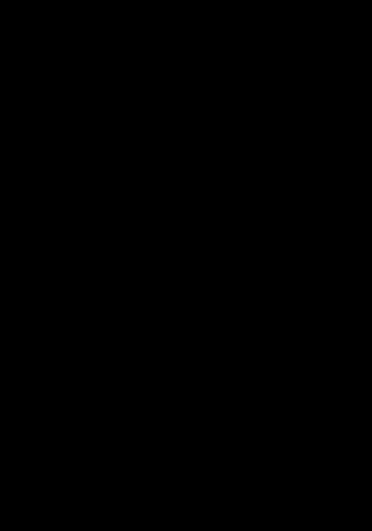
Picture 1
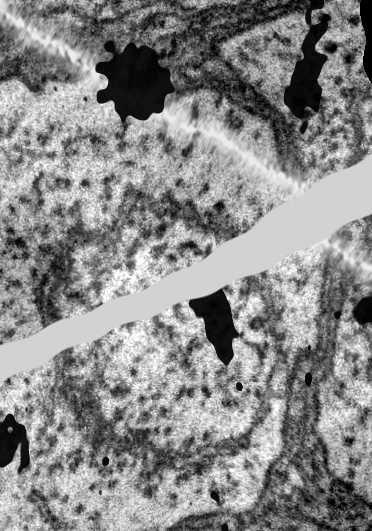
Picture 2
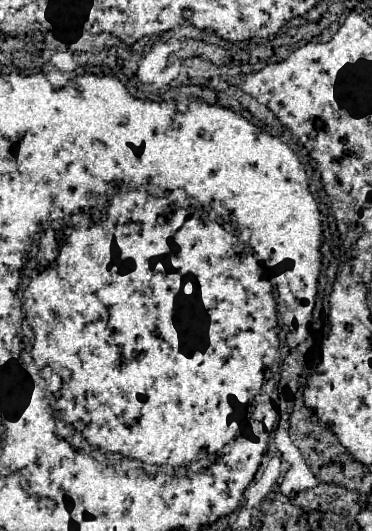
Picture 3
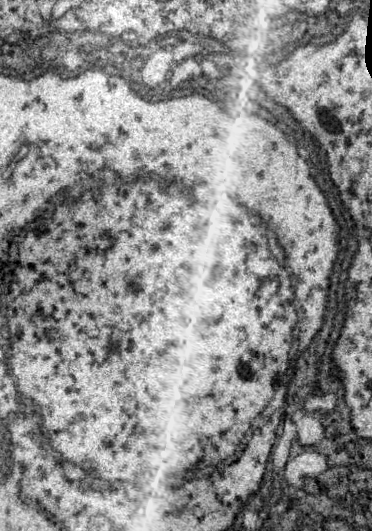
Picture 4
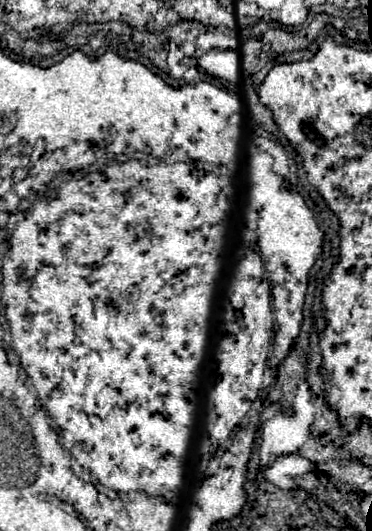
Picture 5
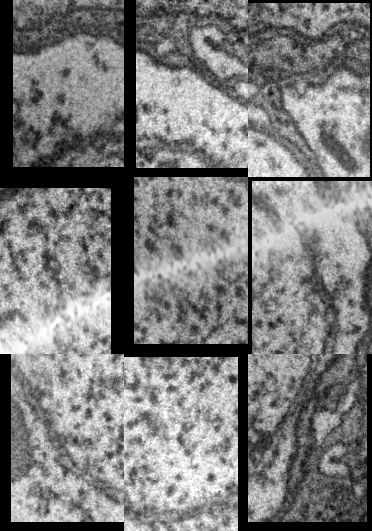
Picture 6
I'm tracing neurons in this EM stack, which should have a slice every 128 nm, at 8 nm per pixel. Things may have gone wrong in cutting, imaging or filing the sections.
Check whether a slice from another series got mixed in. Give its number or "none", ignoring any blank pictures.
none

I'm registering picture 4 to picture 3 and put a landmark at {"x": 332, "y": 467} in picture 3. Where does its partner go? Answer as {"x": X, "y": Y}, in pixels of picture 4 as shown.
{"x": 334, "y": 459}

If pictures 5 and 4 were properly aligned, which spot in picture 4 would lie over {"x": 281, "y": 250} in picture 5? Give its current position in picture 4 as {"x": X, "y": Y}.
{"x": 314, "y": 245}

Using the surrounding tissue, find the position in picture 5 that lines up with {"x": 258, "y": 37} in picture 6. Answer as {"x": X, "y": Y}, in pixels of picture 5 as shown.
{"x": 254, "y": 29}

